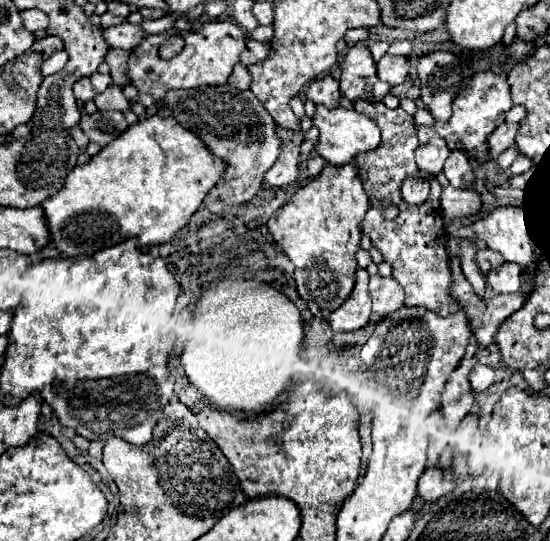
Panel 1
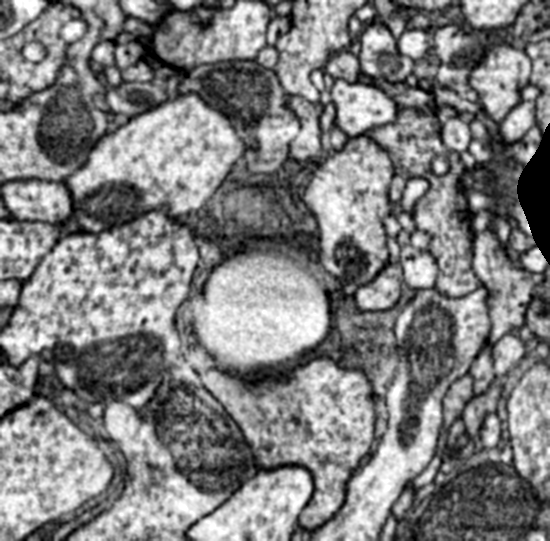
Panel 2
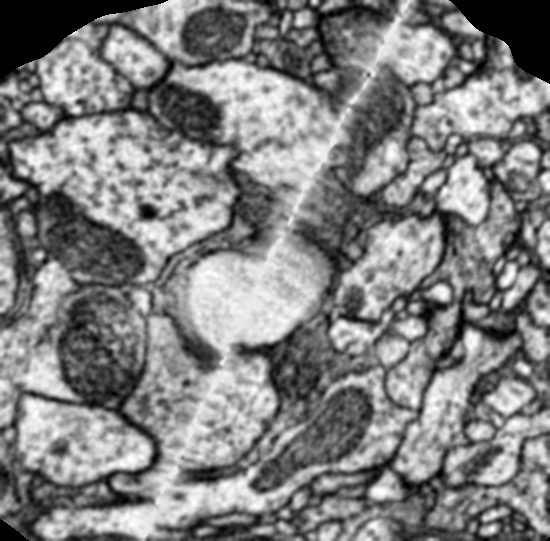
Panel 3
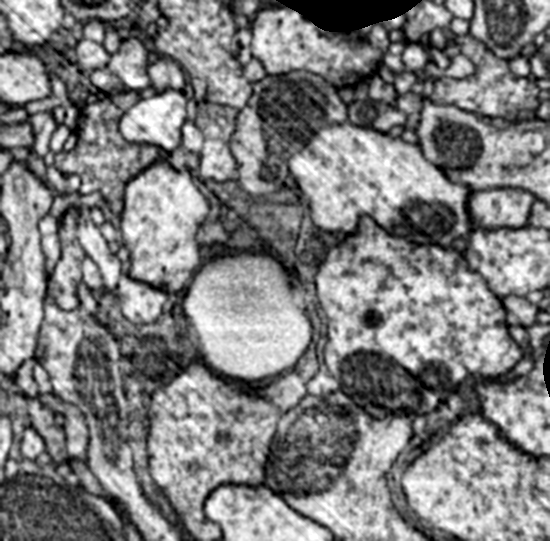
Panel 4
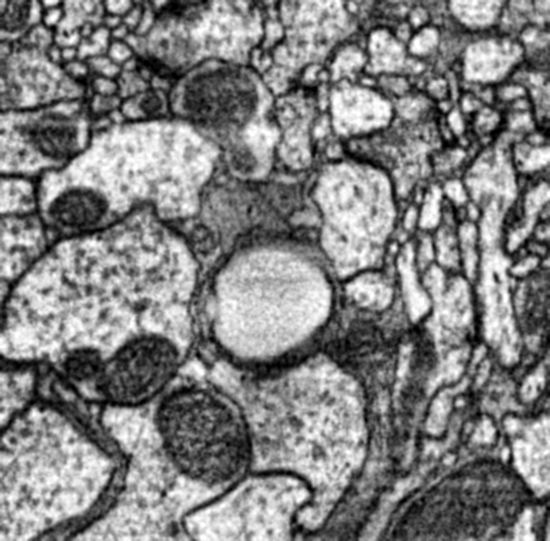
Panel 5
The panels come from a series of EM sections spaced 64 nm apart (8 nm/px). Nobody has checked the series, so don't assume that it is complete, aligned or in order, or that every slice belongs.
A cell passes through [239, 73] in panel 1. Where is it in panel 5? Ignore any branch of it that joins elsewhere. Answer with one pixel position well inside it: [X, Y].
[262, 60]

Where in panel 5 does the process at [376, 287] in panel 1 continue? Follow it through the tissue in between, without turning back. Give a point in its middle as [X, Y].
[426, 244]

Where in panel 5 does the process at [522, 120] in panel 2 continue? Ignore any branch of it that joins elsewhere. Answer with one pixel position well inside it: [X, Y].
[487, 121]

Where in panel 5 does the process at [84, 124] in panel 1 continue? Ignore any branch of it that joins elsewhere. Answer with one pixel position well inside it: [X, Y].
[146, 105]

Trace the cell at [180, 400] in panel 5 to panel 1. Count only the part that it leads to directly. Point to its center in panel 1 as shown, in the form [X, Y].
[175, 489]

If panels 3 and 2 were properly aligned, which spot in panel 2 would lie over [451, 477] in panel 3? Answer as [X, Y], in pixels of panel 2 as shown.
[539, 313]

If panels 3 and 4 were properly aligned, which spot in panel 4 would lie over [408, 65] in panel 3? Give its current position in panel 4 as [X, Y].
[278, 54]

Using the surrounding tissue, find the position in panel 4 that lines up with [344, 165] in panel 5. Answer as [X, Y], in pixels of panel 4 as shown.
[171, 179]

